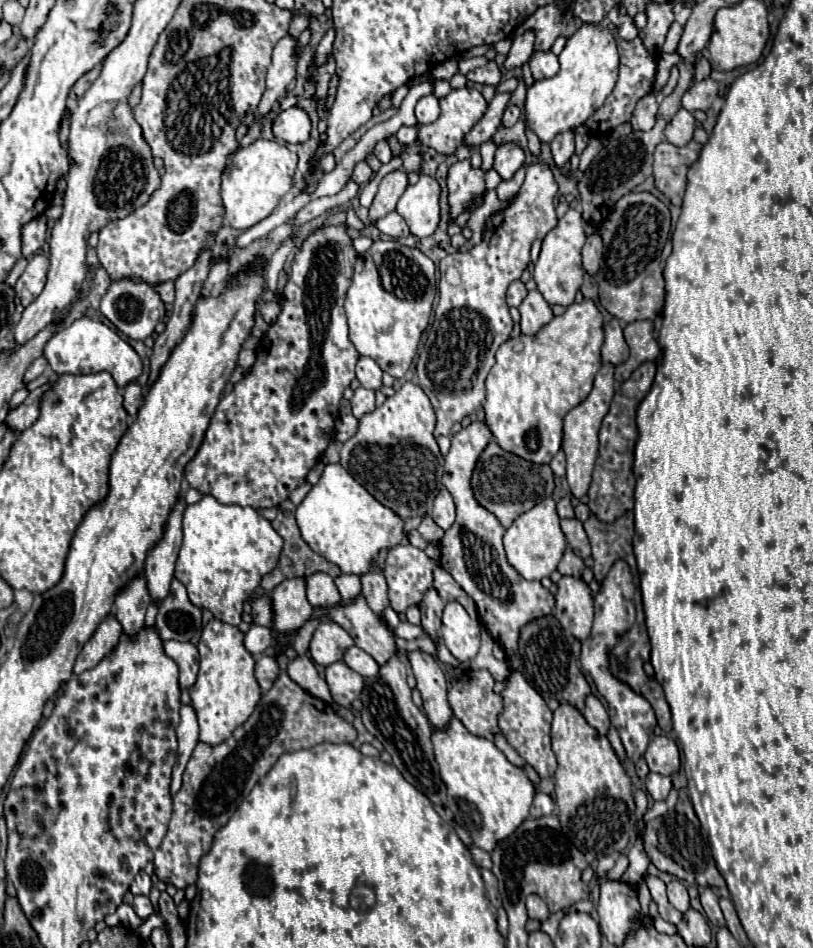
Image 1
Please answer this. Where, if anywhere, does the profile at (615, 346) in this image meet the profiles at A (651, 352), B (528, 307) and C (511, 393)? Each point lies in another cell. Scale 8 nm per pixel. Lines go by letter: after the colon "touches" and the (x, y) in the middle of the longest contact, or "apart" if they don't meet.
A: touches (626, 344)
B: apart
C: touches (602, 343)

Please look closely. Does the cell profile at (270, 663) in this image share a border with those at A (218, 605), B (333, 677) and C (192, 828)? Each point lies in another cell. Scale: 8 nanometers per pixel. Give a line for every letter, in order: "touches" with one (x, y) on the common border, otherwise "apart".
A: apart
B: apart
C: touches (276, 679)

